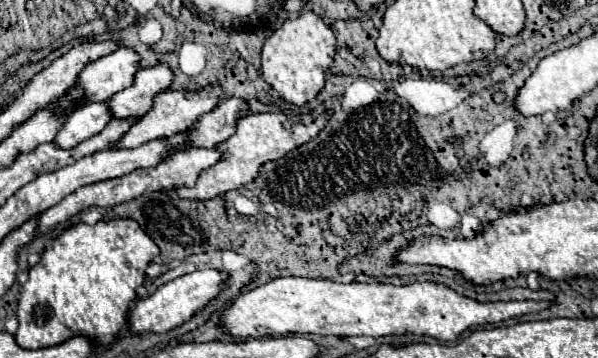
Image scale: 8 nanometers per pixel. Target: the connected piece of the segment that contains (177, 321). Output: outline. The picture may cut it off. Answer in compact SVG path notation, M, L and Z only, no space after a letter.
M205 269L205 271L195 271L183 277L177 277L165 285L161 285L151 297L141 299L135 309L131 311L129 317L129 333L131 335L143 335L143 333L167 333L173 327L183 325L185 321L189 321L193 317L193 313L201 311L213 297L217 297L217 293L223 287L223 281L227 279L225 273L213 271L213 269Z

